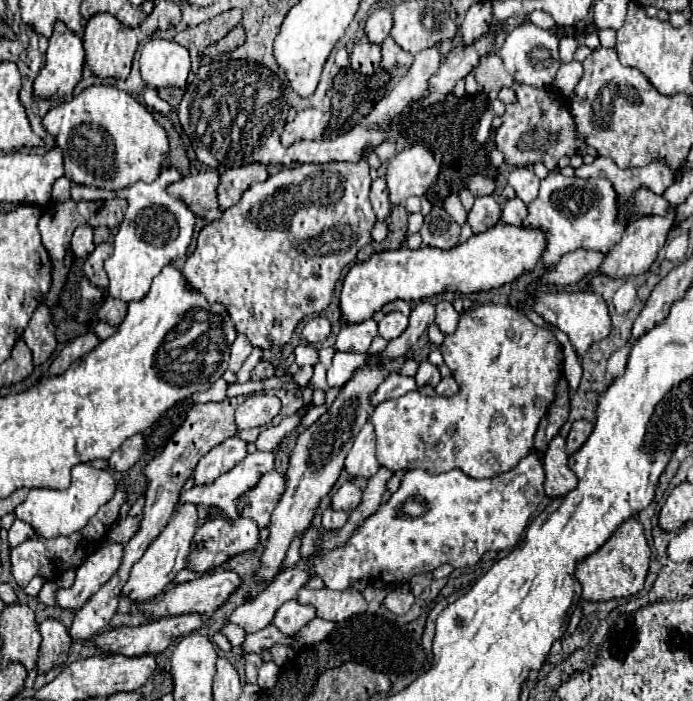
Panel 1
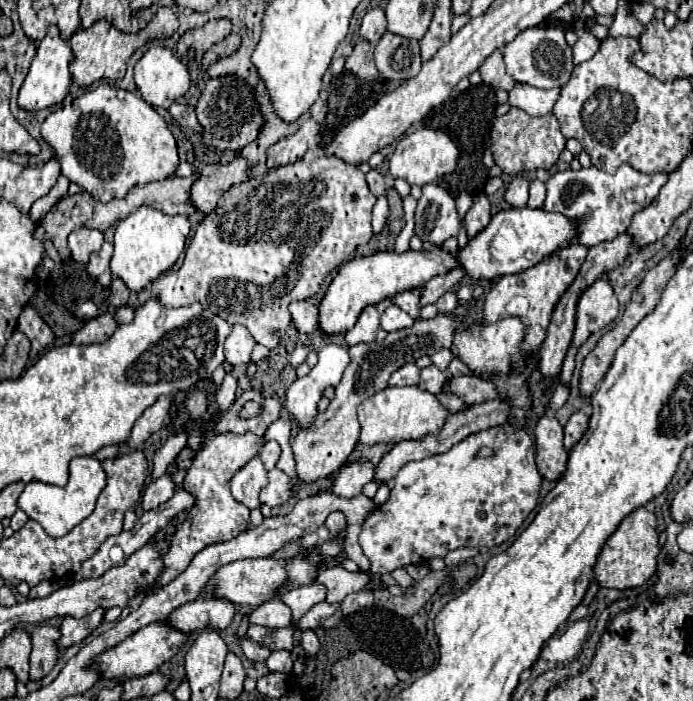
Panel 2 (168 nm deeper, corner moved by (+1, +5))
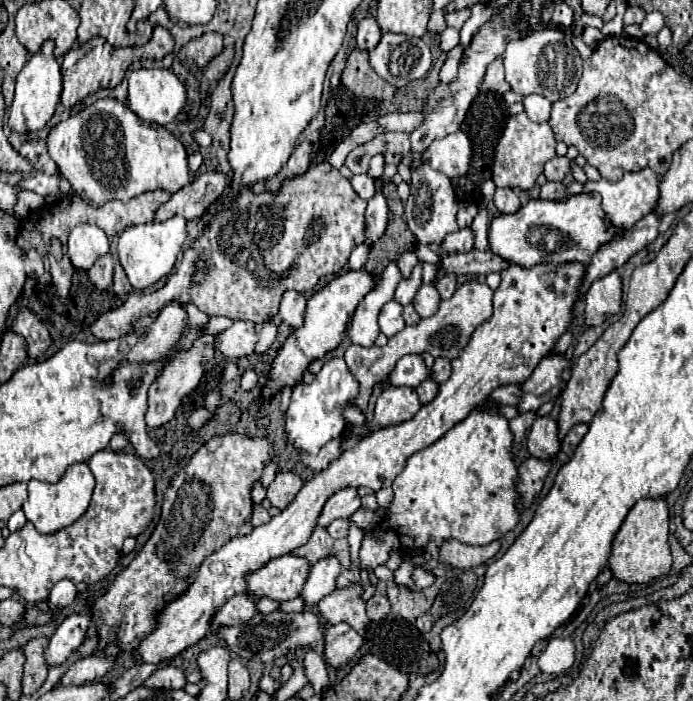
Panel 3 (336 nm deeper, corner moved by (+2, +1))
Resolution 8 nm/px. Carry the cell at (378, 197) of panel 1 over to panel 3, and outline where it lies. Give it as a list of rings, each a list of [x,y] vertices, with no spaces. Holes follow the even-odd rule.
[[[355,175],[351,179],[351,185],[357,191],[357,195],[363,199],[371,199],[375,195],[375,179],[369,175]]]

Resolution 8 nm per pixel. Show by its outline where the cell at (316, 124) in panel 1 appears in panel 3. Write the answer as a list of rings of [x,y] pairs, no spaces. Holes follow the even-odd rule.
[[[303,141],[301,145],[297,145],[297,147],[293,149],[289,161],[281,167],[279,173],[275,173],[271,179],[265,179],[265,181],[255,183],[253,189],[255,189],[257,193],[261,193],[261,191],[265,191],[265,189],[277,191],[279,185],[281,185],[281,181],[285,181],[287,177],[295,177],[295,175],[301,175],[301,173],[307,171],[307,167],[309,167],[309,163],[311,163],[309,155],[311,155],[311,143],[309,143],[309,141]]]

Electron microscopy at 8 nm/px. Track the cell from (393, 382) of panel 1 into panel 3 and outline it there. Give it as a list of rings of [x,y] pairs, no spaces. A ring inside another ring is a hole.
[[[407,355],[397,361],[395,371],[389,377],[389,383],[395,387],[417,387],[423,379],[429,377],[429,371],[419,355]]]

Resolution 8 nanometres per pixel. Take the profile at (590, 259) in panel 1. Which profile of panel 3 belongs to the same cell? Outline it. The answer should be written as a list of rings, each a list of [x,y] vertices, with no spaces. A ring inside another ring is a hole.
[[[539,263],[531,269],[511,265],[501,271],[501,285],[493,293],[491,319],[475,329],[469,343],[459,351],[457,359],[451,361],[453,373],[439,387],[437,397],[431,403],[423,405],[411,421],[379,429],[355,443],[353,449],[343,451],[341,457],[335,459],[325,471],[317,473],[311,481],[307,481],[297,497],[287,505],[287,509],[275,515],[267,525],[255,527],[251,535],[231,539],[219,551],[209,555],[203,561],[193,585],[157,617],[157,627],[139,641],[133,657],[135,663],[157,665],[161,661],[169,661],[187,647],[195,645],[201,637],[205,637],[211,631],[209,621],[215,611],[225,605],[233,595],[245,593],[245,573],[255,571],[263,567],[269,559],[287,555],[309,541],[313,529],[317,527],[323,505],[333,493],[349,485],[365,485],[373,491],[379,491],[381,487],[391,487],[395,477],[403,471],[405,461],[413,453],[433,445],[449,429],[461,423],[475,405],[487,399],[487,395],[495,387],[507,383],[521,385],[533,373],[537,363],[549,355],[555,341],[569,329],[583,273],[583,263]]]

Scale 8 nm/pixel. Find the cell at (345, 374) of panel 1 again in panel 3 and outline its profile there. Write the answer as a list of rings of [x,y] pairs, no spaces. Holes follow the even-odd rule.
[[[333,357],[323,363],[323,369],[315,375],[309,385],[295,385],[289,409],[285,413],[285,431],[295,449],[303,449],[307,453],[317,453],[329,439],[335,439],[343,433],[345,419],[341,417],[341,407],[349,403],[359,393],[359,385],[349,373],[343,357]]]

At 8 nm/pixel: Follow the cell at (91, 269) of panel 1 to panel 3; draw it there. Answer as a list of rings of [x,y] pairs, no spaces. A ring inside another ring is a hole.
[[[111,253],[101,255],[93,267],[89,269],[89,281],[97,287],[97,289],[109,289],[111,287],[111,279],[113,279],[113,267],[115,267],[115,259]]]

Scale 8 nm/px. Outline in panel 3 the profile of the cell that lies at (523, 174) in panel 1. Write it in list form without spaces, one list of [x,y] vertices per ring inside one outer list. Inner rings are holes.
[[[497,187],[493,203],[501,213],[517,213],[521,209],[521,199],[511,187]]]

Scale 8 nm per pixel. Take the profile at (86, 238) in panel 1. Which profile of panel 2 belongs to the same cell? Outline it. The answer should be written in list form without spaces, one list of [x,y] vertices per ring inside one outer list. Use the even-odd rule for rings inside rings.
[[[84,227],[68,235],[68,249],[72,253],[72,259],[78,263],[88,263],[90,255],[96,253],[102,247],[102,243],[104,243],[102,233],[92,233]]]

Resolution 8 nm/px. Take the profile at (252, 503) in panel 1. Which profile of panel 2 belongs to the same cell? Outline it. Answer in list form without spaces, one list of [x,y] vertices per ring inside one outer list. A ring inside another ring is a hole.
[[[272,469],[268,473],[268,485],[260,493],[260,501],[270,507],[276,507],[284,505],[290,497],[292,497],[292,479],[284,471]]]

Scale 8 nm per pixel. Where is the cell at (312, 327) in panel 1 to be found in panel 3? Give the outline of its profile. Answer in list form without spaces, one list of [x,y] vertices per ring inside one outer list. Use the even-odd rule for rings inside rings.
[[[287,291],[281,299],[281,307],[279,307],[279,315],[281,321],[285,321],[287,325],[291,325],[293,329],[303,325],[303,315],[305,315],[305,305],[307,299],[301,293],[295,291]]]

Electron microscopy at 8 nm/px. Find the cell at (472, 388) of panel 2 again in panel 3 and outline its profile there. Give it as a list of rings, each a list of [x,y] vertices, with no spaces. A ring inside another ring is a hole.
[[[501,385],[493,389],[493,393],[489,395],[489,401],[495,401],[497,405],[517,405],[519,397],[521,397],[519,385]]]

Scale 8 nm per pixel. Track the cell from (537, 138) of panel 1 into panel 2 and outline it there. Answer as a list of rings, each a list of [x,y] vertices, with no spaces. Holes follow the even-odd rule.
[[[512,107],[506,115],[498,117],[492,133],[490,133],[490,149],[494,155],[494,163],[506,173],[516,177],[524,171],[536,171],[536,169],[550,169],[556,161],[562,149],[566,147],[566,137],[560,133],[560,125],[552,113],[544,117],[530,117],[526,111]]]

